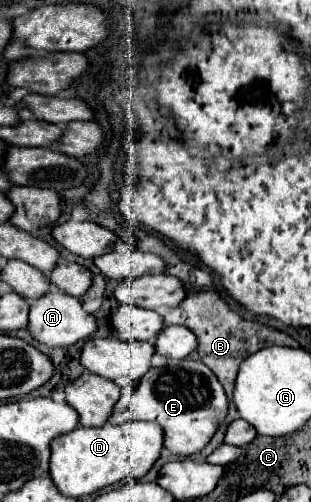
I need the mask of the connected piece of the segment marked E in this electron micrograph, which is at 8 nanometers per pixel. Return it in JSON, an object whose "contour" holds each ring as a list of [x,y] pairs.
{"contour":[[[185,359],[177,367],[153,367],[149,369],[139,385],[125,389],[117,401],[109,421],[113,425],[129,423],[135,419],[157,421],[165,431],[165,447],[175,455],[199,453],[215,435],[219,425],[225,421],[229,411],[229,399],[217,375],[211,373],[201,361]]]}

